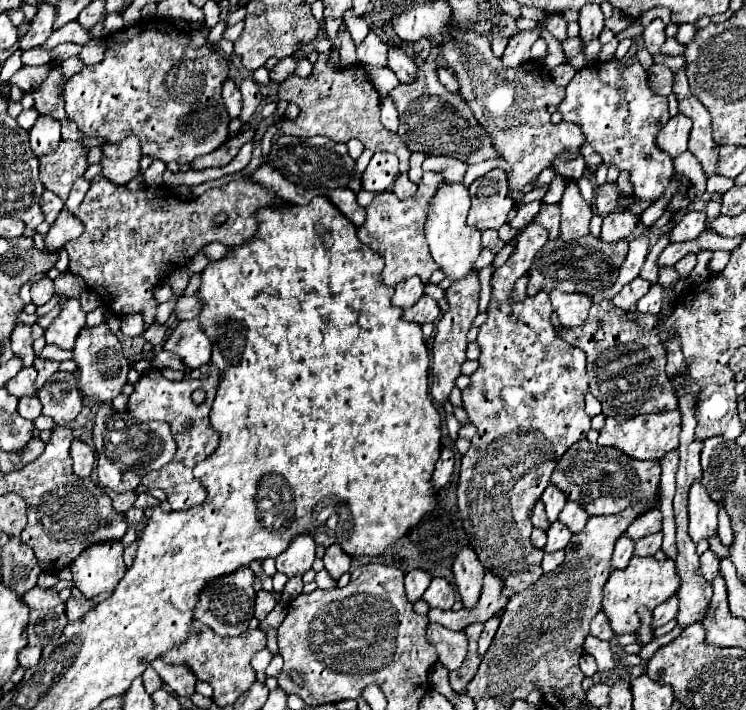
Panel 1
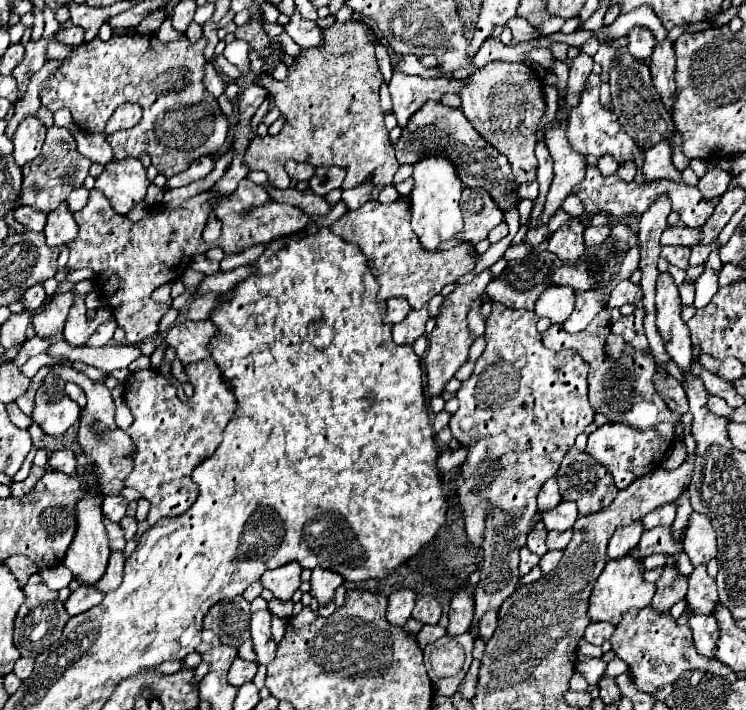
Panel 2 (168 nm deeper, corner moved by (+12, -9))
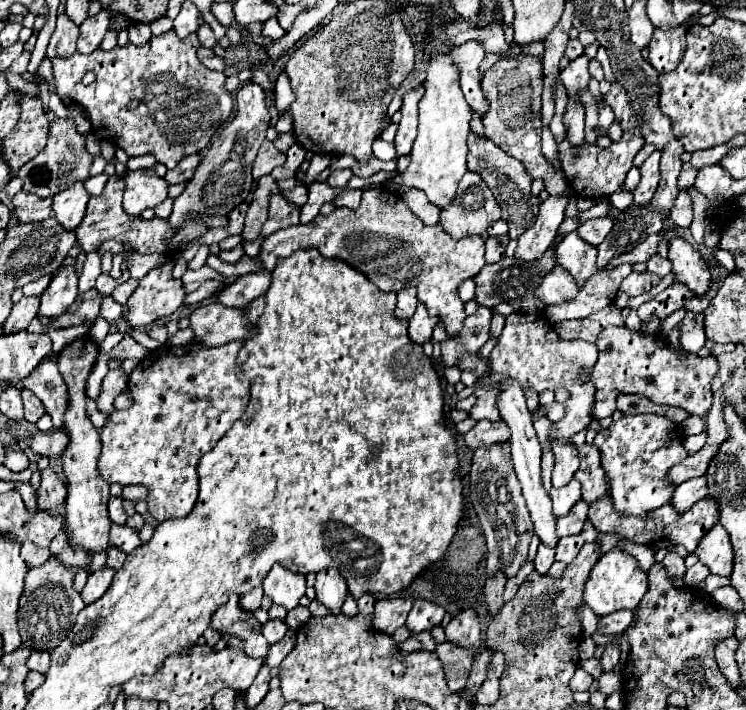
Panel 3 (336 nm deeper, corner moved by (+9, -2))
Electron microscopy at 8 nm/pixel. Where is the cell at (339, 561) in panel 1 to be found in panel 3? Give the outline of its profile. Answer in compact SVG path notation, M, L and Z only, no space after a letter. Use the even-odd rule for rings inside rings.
M327 568L317 572L317 580L315 580L315 592L317 592L317 600L327 606L329 610L339 610L345 602L345 594L347 594L347 584L341 578L339 570L335 568Z

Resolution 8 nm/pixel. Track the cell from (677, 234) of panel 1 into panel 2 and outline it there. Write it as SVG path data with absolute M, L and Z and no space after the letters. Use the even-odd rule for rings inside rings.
M662 247L662 259L666 259L670 265L676 265L680 269L688 269L688 257L690 247Z

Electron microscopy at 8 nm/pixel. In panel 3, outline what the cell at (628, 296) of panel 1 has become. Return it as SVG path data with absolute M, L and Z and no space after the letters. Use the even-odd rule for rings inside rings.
M631 272L627 278L623 278L621 290L623 290L627 296L639 296L639 294L649 292L659 280L661 280L659 276L649 274L649 272L643 272L643 274Z

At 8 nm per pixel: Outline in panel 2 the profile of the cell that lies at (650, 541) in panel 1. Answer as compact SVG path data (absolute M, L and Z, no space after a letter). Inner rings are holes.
M656 527L648 529L642 533L642 539L638 543L638 549L644 557L652 553L664 553L664 555L674 555L682 551L682 535L680 535L680 545L672 541L672 527Z

